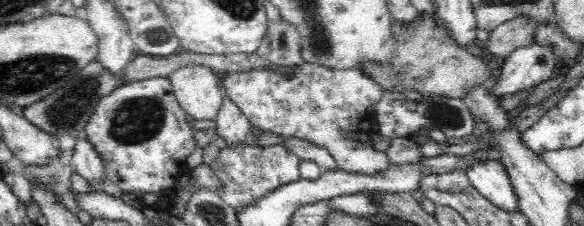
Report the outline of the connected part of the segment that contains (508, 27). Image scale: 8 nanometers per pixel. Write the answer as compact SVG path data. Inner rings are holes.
M519 16L492 29L486 46L489 53L505 61L516 49L535 44L535 32L529 18Z

